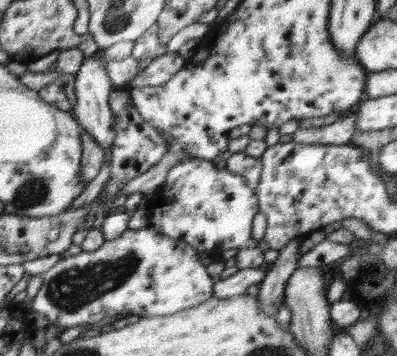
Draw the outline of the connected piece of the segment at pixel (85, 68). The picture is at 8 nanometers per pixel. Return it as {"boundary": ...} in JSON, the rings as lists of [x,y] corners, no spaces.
{"boundary":[[[102,53],[84,58],[76,72],[76,82],[74,82],[76,105],[71,108],[75,112],[75,118],[79,124],[84,124],[86,134],[90,134],[100,148],[104,150],[112,149],[115,144],[115,112],[111,108],[110,96],[115,93],[115,87],[111,84],[108,72],[104,70]]]}

